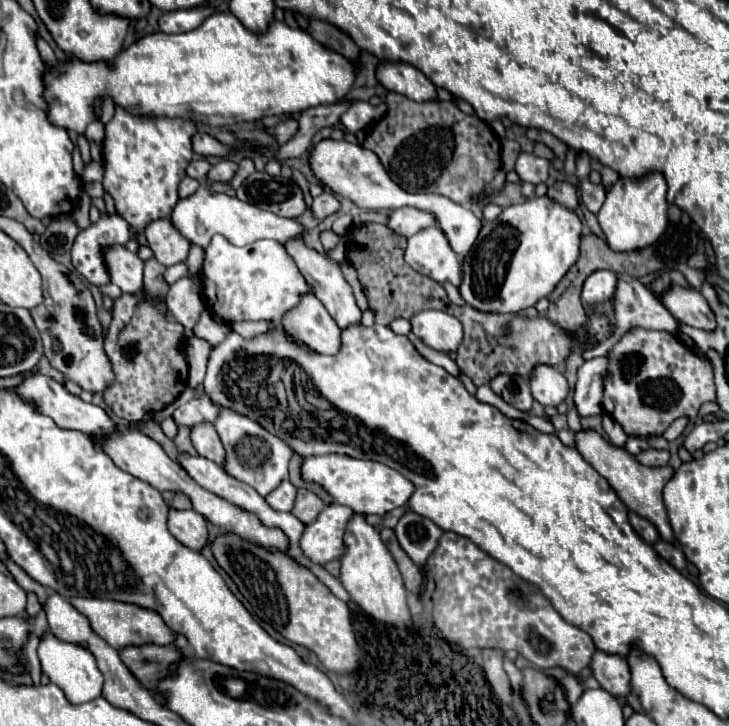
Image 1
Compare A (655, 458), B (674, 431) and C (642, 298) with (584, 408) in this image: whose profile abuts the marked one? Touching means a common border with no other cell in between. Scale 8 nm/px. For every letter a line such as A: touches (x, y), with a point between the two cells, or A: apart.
A: apart
B: apart
C: touches (596, 356)

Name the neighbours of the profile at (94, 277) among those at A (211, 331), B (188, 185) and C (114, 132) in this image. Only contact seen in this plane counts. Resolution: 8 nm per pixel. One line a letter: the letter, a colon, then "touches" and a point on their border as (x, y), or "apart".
A: apart
B: apart
C: touches (126, 221)

